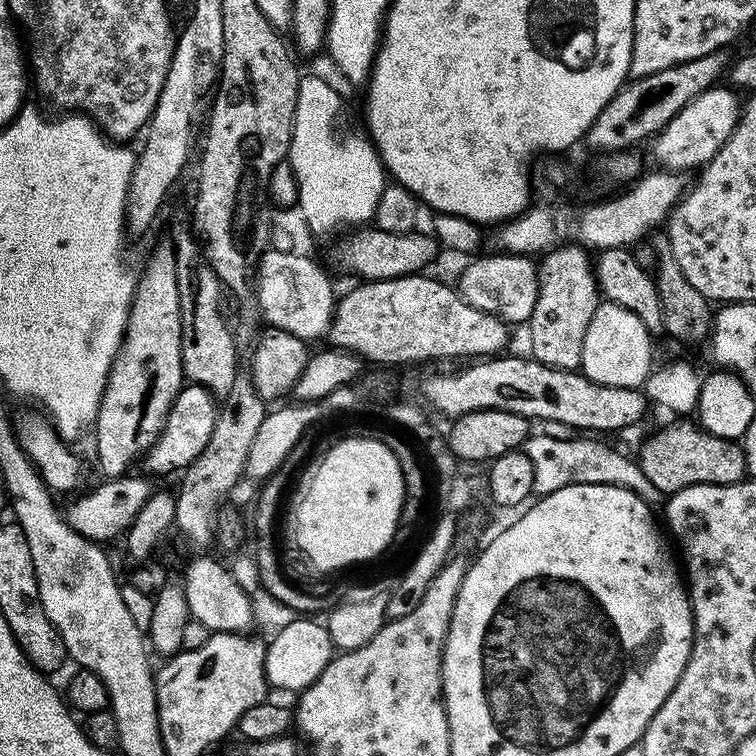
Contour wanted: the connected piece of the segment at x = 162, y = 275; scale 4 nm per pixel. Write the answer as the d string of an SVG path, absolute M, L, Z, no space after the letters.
M171 239L164 241L153 250L144 264L144 273L139 273L136 293L132 295L132 305L128 311L128 321L124 327L124 340L116 352L114 362L108 371L108 381L96 411L96 464L101 477L115 478L129 471L132 463L139 461L156 442L167 422L172 404L181 388L186 384L182 366L182 314L178 302L178 278L174 268L174 250Z

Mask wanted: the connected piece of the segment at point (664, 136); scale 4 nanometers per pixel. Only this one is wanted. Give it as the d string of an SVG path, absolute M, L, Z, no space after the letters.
M721 86L707 88L698 98L694 98L678 114L670 118L670 122L656 133L652 144L652 156L657 160L661 169L677 174L687 173L687 168L693 170L708 164L710 158L724 144L725 138L732 132L732 125L738 115L738 100L728 96Z

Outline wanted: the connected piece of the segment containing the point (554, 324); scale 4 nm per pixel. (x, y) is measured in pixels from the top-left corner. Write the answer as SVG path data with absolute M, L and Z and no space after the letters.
M569 242L549 251L539 261L538 302L534 302L536 320L530 317L526 325L528 344L532 347L531 359L542 362L551 368L561 368L567 372L579 369L582 356L582 338L586 336L586 326L590 326L590 318L594 318L594 310L602 300L600 289L596 287L594 264L590 256L588 260L587 255L589 253L579 243Z

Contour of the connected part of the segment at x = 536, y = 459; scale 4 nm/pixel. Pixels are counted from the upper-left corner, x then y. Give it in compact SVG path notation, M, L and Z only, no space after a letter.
M543 432L529 437L524 451L530 458L534 472L533 491L537 495L548 495L570 485L618 485L646 498L649 479L642 474L639 463L592 436L573 436L570 439L550 438Z

